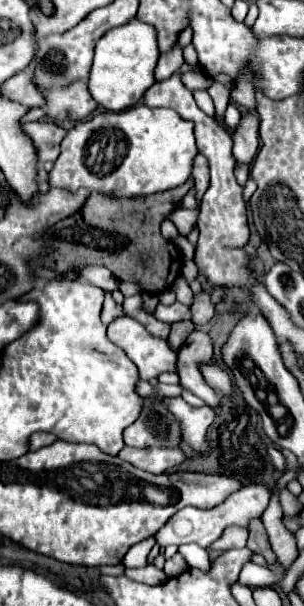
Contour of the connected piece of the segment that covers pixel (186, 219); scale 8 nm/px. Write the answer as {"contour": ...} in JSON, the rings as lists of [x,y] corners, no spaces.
{"contour":[[[175,209],[173,213],[167,215],[167,219],[177,227],[181,235],[189,235],[189,231],[197,221],[197,215],[199,215],[197,209]]]}

